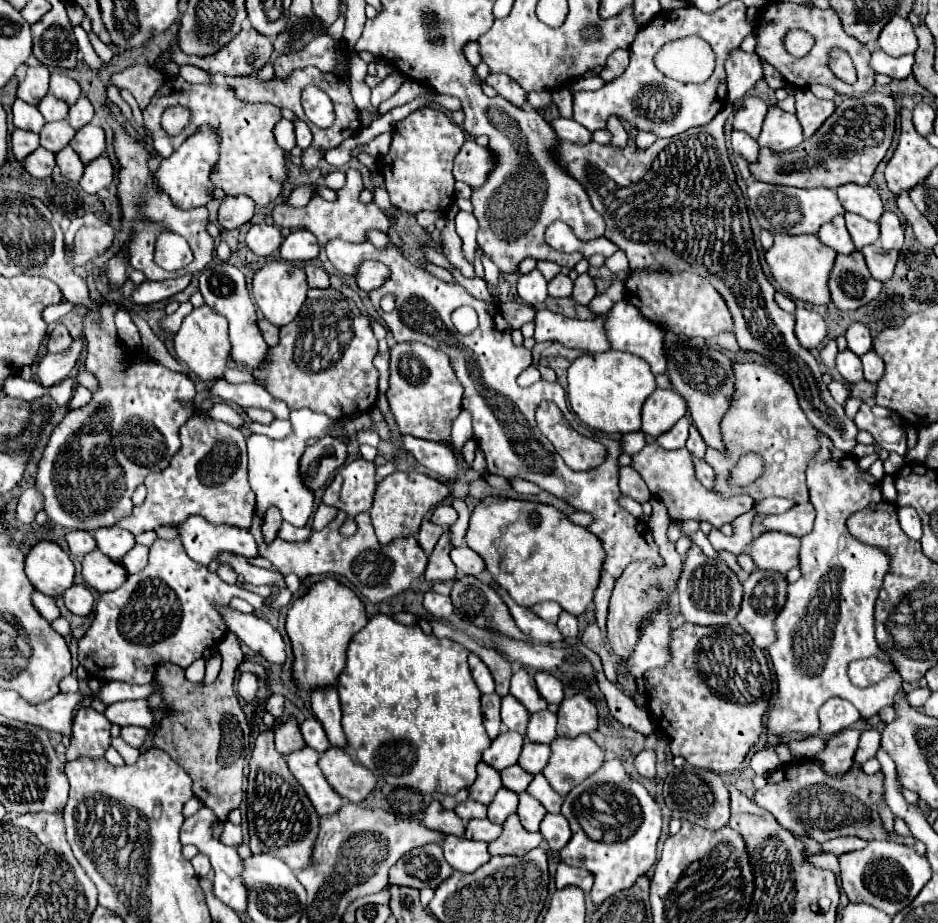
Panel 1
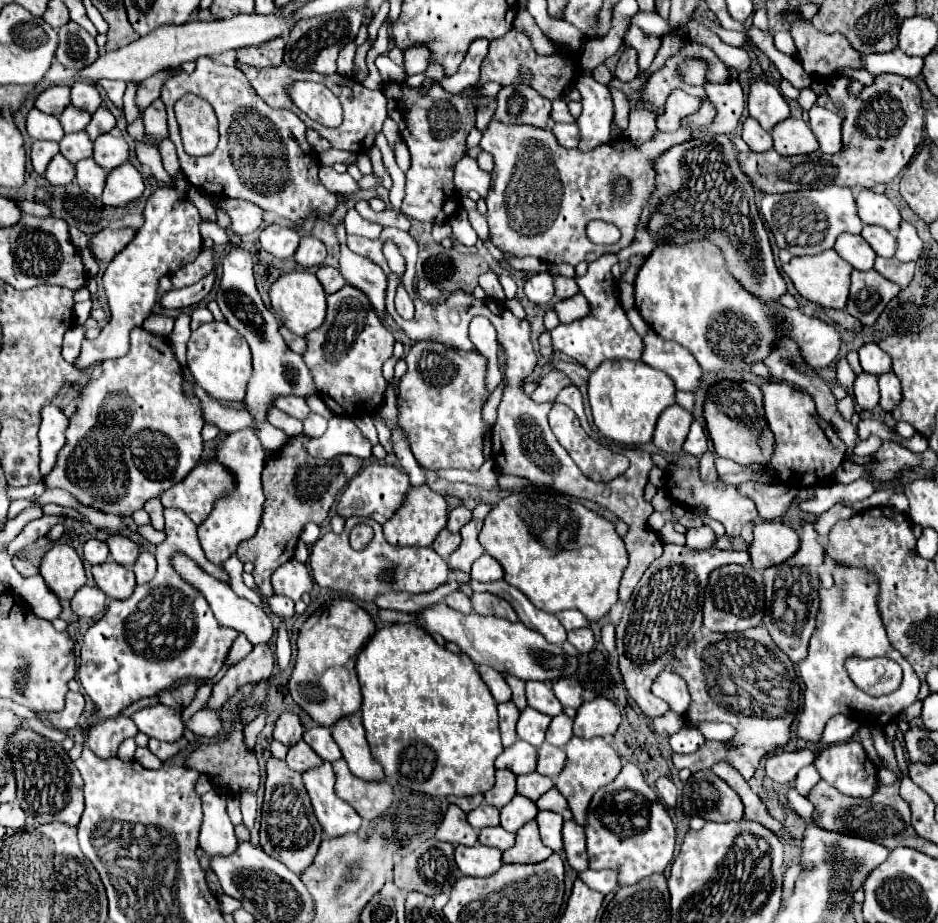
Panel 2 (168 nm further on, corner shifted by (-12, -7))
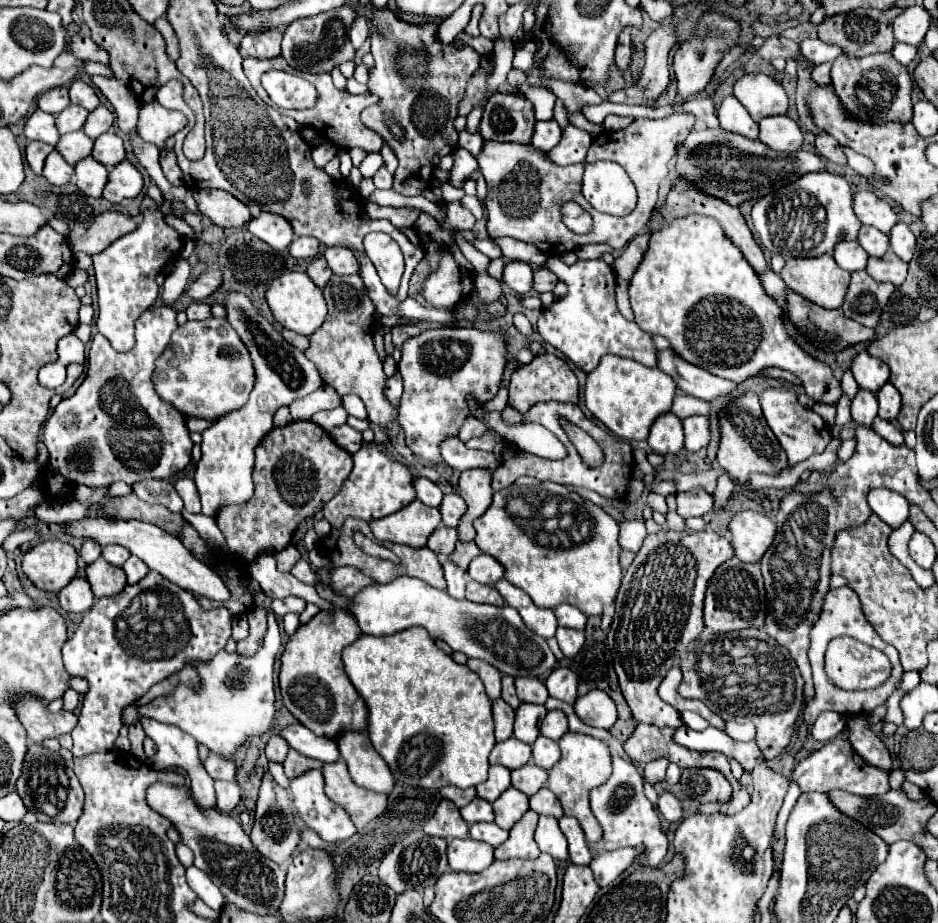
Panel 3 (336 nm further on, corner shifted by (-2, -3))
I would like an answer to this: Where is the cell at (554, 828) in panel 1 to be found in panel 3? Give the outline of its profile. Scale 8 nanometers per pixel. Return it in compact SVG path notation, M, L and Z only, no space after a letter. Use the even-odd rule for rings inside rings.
M562 817L560 821L560 829L568 839L568 849L570 849L570 861L574 865L590 865L592 861L592 853L588 849L588 841L584 837L584 831L580 827L580 823L574 817Z

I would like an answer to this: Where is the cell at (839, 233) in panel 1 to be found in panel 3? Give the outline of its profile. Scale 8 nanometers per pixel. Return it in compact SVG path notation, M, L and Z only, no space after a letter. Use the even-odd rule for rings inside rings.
M842 241L834 249L834 261L848 273L866 269L868 253L856 241Z

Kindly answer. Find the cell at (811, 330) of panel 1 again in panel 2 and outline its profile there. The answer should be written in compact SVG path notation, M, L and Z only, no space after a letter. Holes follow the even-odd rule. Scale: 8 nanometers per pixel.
M708 241L656 247L656 251L650 257L646 257L646 263L640 267L638 277L634 281L634 291L636 291L636 309L642 315L642 319L660 337L670 339L670 341L674 339L676 343L686 347L696 357L700 367L710 373L750 369L752 361L762 361L764 357L768 357L768 345L776 339L776 331L772 327L772 321L776 317L790 323L792 337L798 341L804 359L814 369L832 365L842 345L840 333L836 331L834 325L824 323L816 317L808 317L798 309L792 311L776 303L764 303L758 297L752 297L748 291L744 291L742 285L738 285L738 281L734 281L734 277L728 275L720 249L716 249L714 245L708 245Z

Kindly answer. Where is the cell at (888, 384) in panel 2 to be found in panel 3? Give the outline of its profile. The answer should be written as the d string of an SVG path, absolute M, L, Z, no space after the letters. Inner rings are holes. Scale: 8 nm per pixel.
M886 383L880 391L878 391L878 403L880 403L880 419L886 421L894 421L900 413L900 393L892 383Z

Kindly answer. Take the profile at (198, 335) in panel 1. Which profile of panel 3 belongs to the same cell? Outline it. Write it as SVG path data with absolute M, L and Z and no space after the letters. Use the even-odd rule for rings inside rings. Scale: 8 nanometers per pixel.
M226 319L188 321L178 327L156 361L156 393L186 417L220 419L246 405L254 387L254 365L248 347Z

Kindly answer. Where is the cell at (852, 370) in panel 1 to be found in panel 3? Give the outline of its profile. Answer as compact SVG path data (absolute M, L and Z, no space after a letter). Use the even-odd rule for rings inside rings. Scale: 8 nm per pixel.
M858 391L858 395L852 401L852 419L858 425L864 427L872 427L874 419L878 417L878 401L874 393L866 393L866 391Z

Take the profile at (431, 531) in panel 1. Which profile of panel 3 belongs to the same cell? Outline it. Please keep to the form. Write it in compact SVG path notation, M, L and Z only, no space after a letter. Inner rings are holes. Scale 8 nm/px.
M440 525L428 539L428 547L438 553L438 555L450 555L456 547L456 541L458 541L458 531L454 527L446 527L446 525Z

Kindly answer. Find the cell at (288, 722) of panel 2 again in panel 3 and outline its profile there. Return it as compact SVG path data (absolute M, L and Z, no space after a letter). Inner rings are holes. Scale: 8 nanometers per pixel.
M274 735L274 737L268 739L268 743L266 743L266 757L268 757L268 761L284 763L286 753L288 753L288 747L286 747L286 743L282 741L282 737Z

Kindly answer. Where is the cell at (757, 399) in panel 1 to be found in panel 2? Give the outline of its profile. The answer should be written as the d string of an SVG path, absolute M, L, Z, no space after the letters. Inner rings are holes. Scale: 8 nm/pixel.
M764 381L760 385L764 393L764 413L766 413L766 423L774 433L776 445L772 459L768 463L754 463L754 465L738 465L730 459L716 459L716 469L720 475L734 475L740 471L754 471L762 473L764 477L770 477L770 481L780 481L784 485L794 485L802 487L802 479L808 473L822 473L824 477L832 477L834 471L842 465L844 459L844 443L836 439L832 427L824 423L824 431L820 427L820 421L816 417L816 407L814 401L808 393L802 393L784 381Z

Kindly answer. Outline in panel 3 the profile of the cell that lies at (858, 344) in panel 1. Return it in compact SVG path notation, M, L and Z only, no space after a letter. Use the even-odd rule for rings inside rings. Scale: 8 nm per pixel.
M858 353L852 363L852 373L860 389L878 393L884 383L888 383L890 369L886 363L878 361L876 357L870 357L868 353Z

